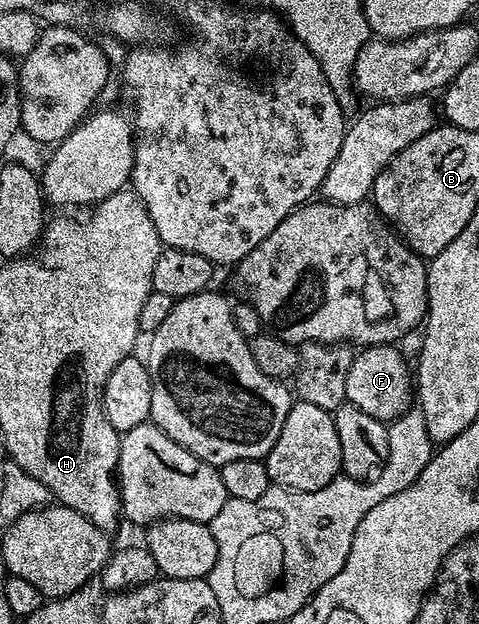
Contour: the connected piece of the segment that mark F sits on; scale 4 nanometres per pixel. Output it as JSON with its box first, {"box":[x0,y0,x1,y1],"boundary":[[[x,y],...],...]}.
{"box":[345,346,413,425],"boundary":[[[364,346],[356,354],[353,365],[349,365],[349,373],[345,377],[347,402],[388,425],[413,407],[413,371],[407,368],[402,353],[395,347],[398,346]]]}

